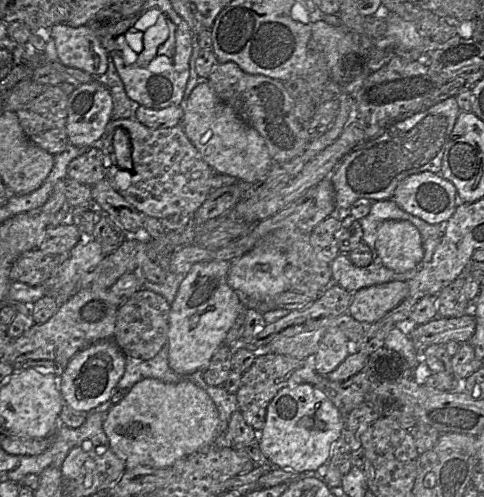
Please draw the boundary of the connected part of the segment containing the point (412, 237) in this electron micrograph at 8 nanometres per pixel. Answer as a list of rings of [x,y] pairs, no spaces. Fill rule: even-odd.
[[[387,220],[377,231],[376,250],[381,263],[402,273],[415,268],[424,257],[422,237],[406,220]]]

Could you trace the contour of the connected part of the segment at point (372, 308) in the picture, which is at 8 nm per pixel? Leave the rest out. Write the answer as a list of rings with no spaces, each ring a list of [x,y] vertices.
[[[392,281],[352,293],[348,313],[362,323],[375,323],[409,296],[406,281]]]

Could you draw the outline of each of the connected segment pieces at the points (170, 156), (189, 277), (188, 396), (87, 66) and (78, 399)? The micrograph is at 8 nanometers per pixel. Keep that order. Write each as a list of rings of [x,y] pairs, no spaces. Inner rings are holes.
[[[135,117],[111,119],[104,135],[95,144],[98,145],[93,145],[92,147],[100,148],[103,153],[106,178],[128,203],[144,215],[158,219],[175,214],[193,215],[212,191],[210,185],[211,168],[188,139],[181,124],[170,128],[152,129],[140,123]],[[118,127],[127,129],[130,135],[133,160],[133,167],[130,170],[121,168],[114,154],[113,137]]]
[[[223,260],[196,263],[180,283],[169,314],[169,365],[174,372],[190,374],[207,366],[241,312],[240,295],[227,283],[230,265]]]
[[[145,378],[134,384],[120,402],[111,406],[105,414],[103,429],[110,448],[125,462],[126,469],[137,466],[164,468],[213,444],[219,435],[219,422],[218,410],[211,397],[193,382],[169,383]]]
[[[59,23],[50,28],[59,61],[95,77],[108,70],[108,54],[100,38],[88,25],[72,27]]]
[[[103,339],[77,352],[59,377],[59,389],[64,403],[77,411],[90,412],[108,401],[112,390],[125,371],[126,356],[113,339]]]

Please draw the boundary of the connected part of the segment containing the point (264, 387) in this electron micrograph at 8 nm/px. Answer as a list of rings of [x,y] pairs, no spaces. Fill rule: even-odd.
[[[268,353],[256,357],[252,366],[243,373],[241,386],[236,392],[238,410],[249,426],[255,431],[261,431],[266,421],[267,408],[282,388],[295,387],[304,383],[316,385],[322,377],[317,372],[315,356],[299,359],[283,354]]]

